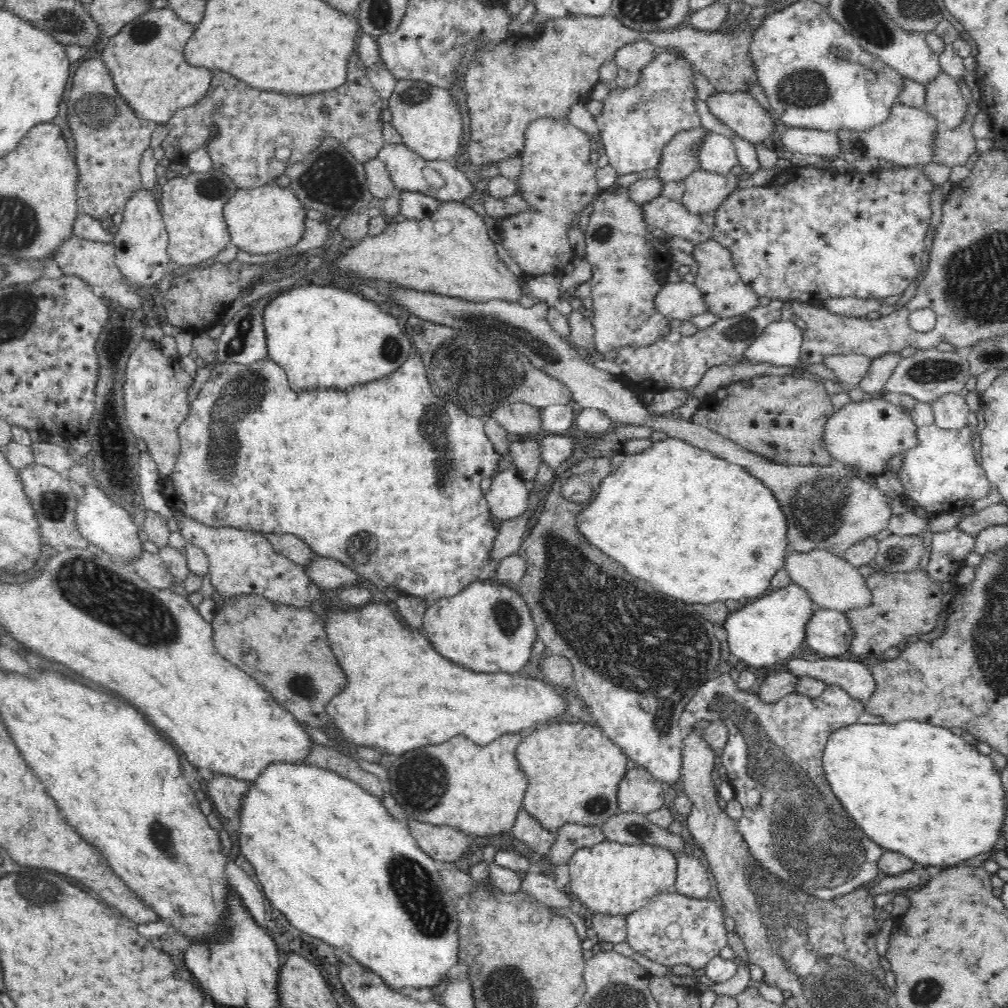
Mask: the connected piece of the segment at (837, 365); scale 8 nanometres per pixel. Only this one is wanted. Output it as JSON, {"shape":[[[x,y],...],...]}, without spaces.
{"shape":[[[836,355],[824,360],[824,365],[850,387],[857,386],[866,377],[870,364],[871,359],[863,355]]]}

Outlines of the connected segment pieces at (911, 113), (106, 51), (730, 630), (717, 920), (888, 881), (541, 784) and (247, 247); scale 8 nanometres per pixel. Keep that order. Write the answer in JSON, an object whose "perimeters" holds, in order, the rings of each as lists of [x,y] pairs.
{"perimeters":[[[[897,102],[890,108],[886,122],[879,123],[867,132],[842,130],[836,132],[842,145],[841,156],[853,153],[858,157],[884,158],[901,166],[923,167],[933,162],[934,141],[937,138],[938,121],[925,108],[911,107]]],[[[169,6],[140,14],[110,37],[99,56],[114,79],[114,88],[139,119],[165,123],[180,107],[198,102],[210,88],[212,74],[206,68],[194,68],[183,56],[195,25],[180,19]]],[[[794,582],[781,589],[768,591],[754,599],[753,603],[730,613],[724,622],[722,627],[727,632],[731,658],[735,657],[756,668],[772,667],[775,662],[789,660],[792,654],[804,649],[806,622],[811,620],[814,612],[815,604],[810,595]]],[[[671,889],[653,896],[646,906],[625,915],[627,942],[634,952],[658,964],[691,966],[697,971],[704,969],[727,946],[726,916],[724,910],[710,898],[690,898]]],[[[915,867],[898,875],[887,875],[879,884],[873,883],[868,887],[872,896],[897,890],[911,890],[917,886],[926,885],[932,878],[933,870]]],[[[591,720],[539,726],[522,739],[514,754],[527,776],[523,808],[543,828],[556,833],[568,823],[601,826],[618,814],[618,784],[633,763]]],[[[264,185],[252,189],[238,190],[222,208],[222,216],[230,231],[230,244],[250,254],[272,254],[290,248],[300,242],[304,234],[306,209],[290,187]]]]}

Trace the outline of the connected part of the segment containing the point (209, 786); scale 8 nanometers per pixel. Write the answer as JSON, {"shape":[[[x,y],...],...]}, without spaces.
{"shape":[[[214,772],[211,779],[203,782],[206,796],[210,796],[216,810],[226,819],[240,818],[241,800],[249,785],[248,781]]]}

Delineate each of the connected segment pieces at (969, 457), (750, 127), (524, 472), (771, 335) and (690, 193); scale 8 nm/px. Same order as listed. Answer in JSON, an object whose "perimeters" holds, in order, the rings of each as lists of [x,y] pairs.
{"perimeters":[[[[935,424],[917,426],[914,430],[915,444],[904,452],[906,453],[906,460],[904,460],[904,466],[898,474],[904,488],[906,488],[908,500],[912,500],[912,502],[906,502],[906,504],[910,504],[913,508],[924,508],[932,514],[942,511],[953,512],[966,506],[969,507],[976,500],[990,494],[993,486],[986,477],[981,464],[976,461],[976,452],[974,452],[974,445],[972,445],[974,440],[970,429],[970,427],[943,429]]],[[[745,90],[715,91],[706,104],[714,117],[750,143],[764,143],[776,130],[770,113]]],[[[513,441],[509,444],[511,464],[518,470],[524,482],[534,482],[541,463],[541,448],[538,441]]],[[[792,320],[770,323],[746,348],[744,356],[752,363],[801,368],[800,328]]],[[[700,168],[684,178],[685,192],[680,202],[692,214],[713,214],[738,182],[740,179],[731,173],[721,175]]]]}

